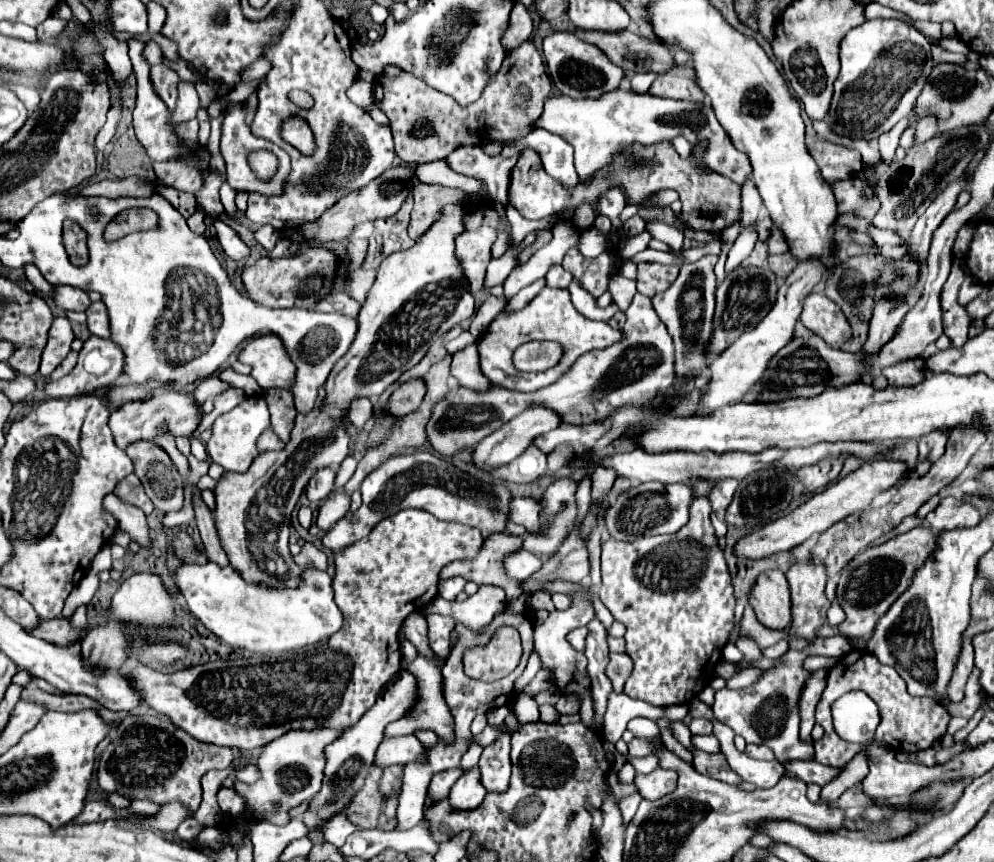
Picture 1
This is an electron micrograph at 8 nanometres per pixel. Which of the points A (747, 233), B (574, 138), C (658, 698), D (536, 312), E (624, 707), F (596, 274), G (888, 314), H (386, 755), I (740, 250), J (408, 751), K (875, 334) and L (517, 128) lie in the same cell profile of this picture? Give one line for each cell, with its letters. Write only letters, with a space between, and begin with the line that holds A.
A I
B
C
D
E
F
G K
H J
L

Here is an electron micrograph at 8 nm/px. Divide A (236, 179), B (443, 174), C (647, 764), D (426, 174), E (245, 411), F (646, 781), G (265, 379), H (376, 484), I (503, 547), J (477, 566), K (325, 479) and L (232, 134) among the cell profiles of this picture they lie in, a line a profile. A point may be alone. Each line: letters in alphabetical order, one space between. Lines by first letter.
A L
B D
C
E
F
G
H
I J
K

